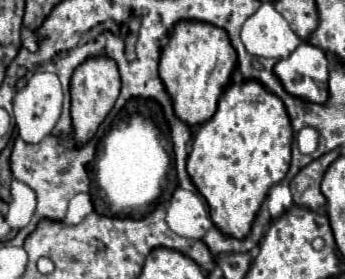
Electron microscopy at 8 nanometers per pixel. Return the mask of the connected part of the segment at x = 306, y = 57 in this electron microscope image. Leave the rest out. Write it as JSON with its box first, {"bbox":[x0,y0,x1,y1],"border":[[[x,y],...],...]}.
{"bbox":[273,42,329,106],"border":[[[301,42],[287,58],[275,64],[273,72],[287,94],[321,106],[329,100],[327,56],[321,48]]]}

